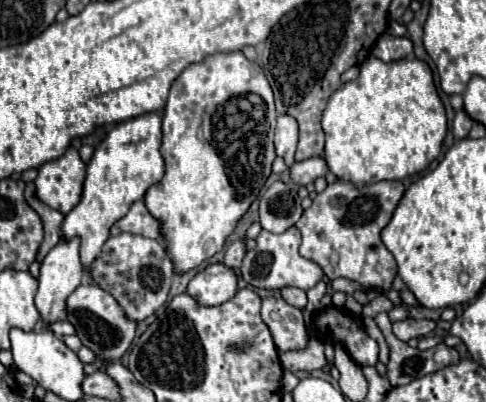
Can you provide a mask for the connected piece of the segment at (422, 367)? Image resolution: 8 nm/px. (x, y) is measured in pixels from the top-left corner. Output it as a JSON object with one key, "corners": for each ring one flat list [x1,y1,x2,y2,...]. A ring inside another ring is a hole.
{"corners":[[380,312,376,318,376,324,380,326,388,346,390,346,390,362,386,364,388,372,386,372,386,378,390,380,392,386,404,386,416,378,422,378,430,372,436,372,440,370,442,366,446,366,446,362,442,364,438,358,436,358,436,350,438,348,432,348,432,350,418,350,418,348,410,348,406,342,398,340,394,334,392,334,392,322,388,318,386,312]]}

